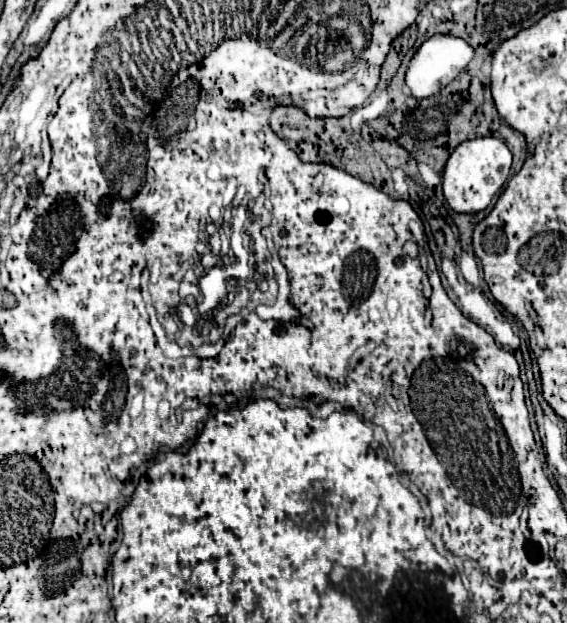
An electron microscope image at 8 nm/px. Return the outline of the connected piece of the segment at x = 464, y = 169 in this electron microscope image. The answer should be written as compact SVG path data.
M497 137L469 139L453 149L443 169L443 193L457 213L477 213L489 207L493 195L503 187L511 169L511 151Z

